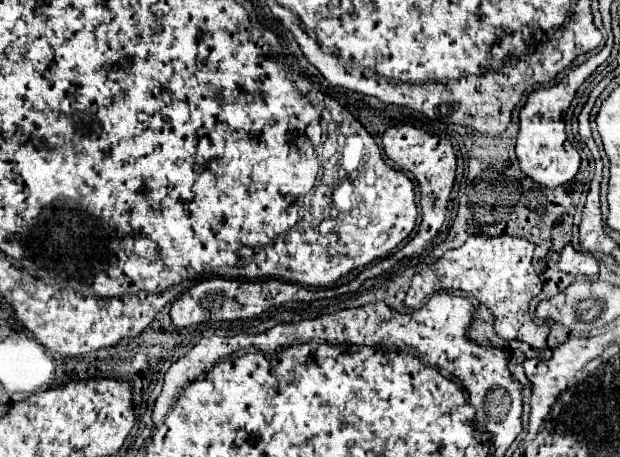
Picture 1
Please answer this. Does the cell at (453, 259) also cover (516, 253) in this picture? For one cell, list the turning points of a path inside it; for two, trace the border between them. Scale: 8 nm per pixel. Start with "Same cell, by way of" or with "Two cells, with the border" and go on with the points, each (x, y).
Same cell, by way of (482, 260)

